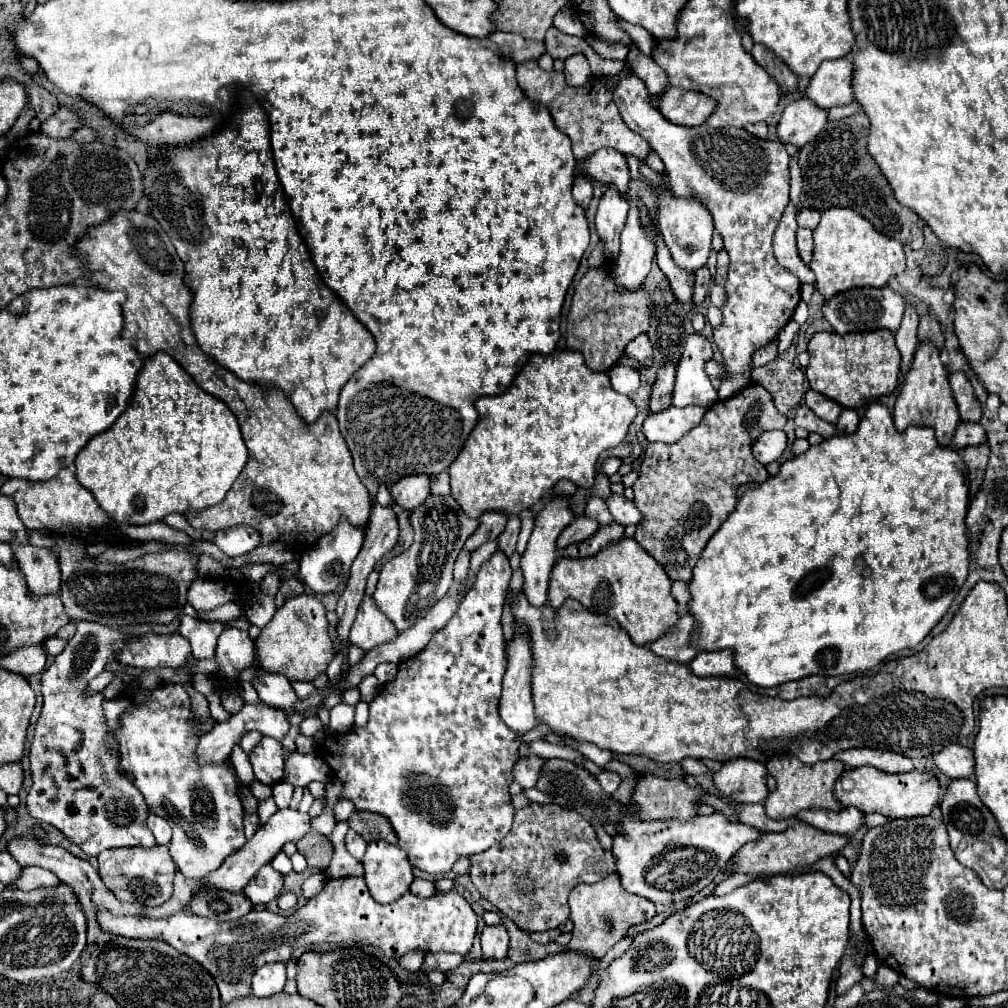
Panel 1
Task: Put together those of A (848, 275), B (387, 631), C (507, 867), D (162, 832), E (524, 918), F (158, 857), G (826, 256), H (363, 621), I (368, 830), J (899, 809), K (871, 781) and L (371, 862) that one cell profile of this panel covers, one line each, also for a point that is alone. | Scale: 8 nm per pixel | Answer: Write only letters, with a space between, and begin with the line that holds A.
A G
B H
C E
D
F
I
J K
L

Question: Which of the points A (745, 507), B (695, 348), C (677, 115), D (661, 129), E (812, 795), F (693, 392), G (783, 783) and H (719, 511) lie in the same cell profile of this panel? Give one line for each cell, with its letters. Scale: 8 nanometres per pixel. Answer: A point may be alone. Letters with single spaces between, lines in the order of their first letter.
A
B F
C
D
E G
H

